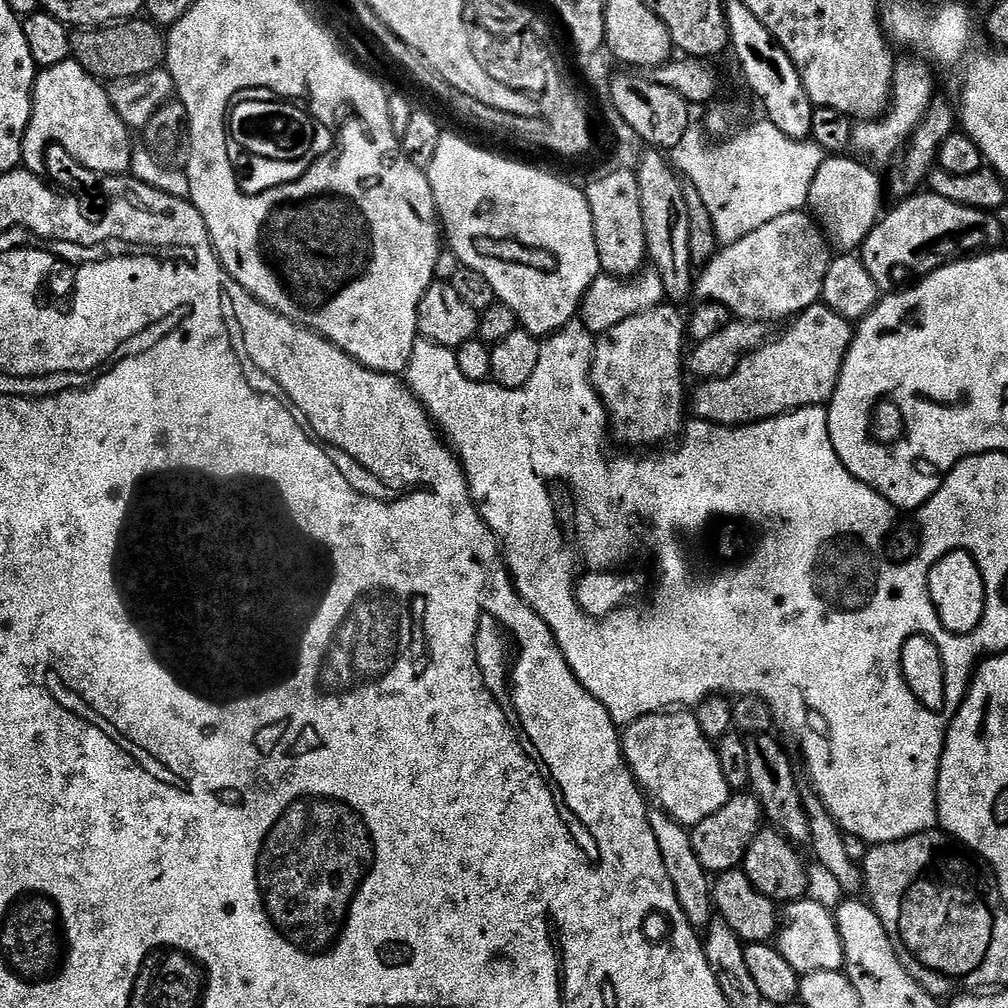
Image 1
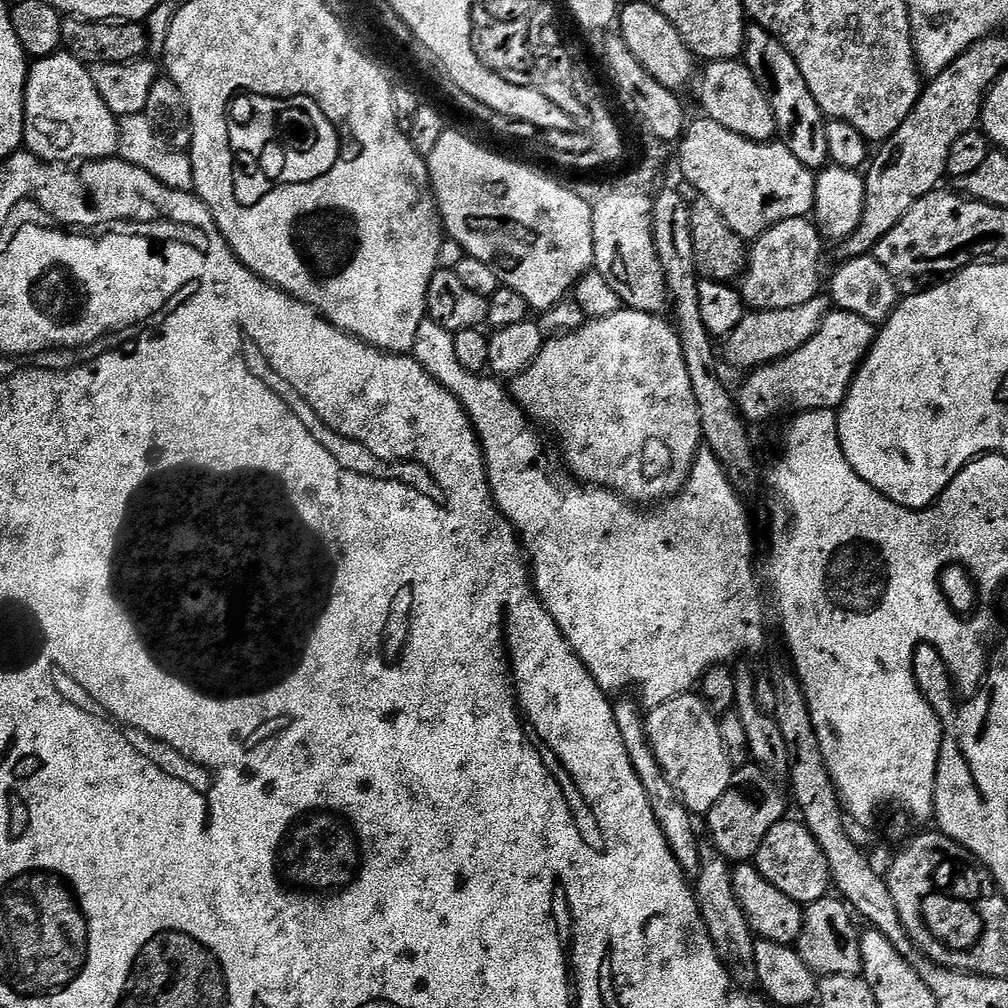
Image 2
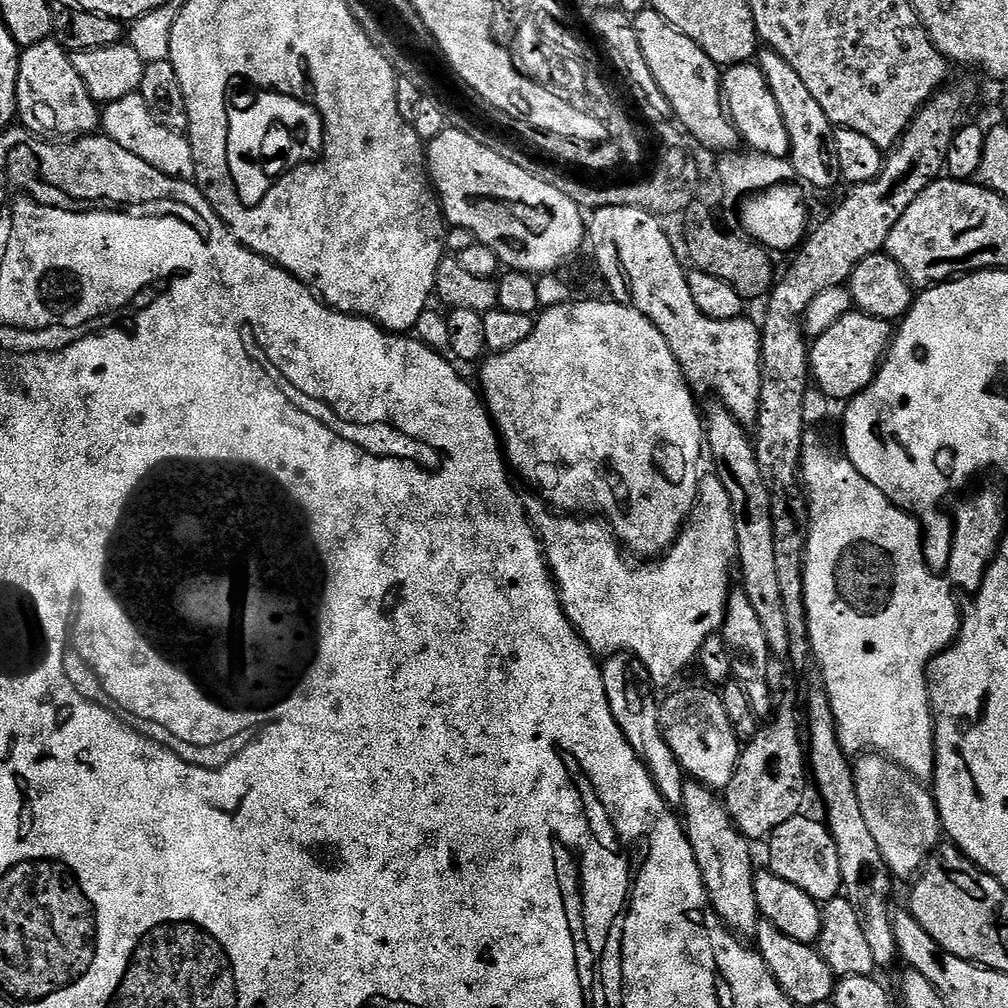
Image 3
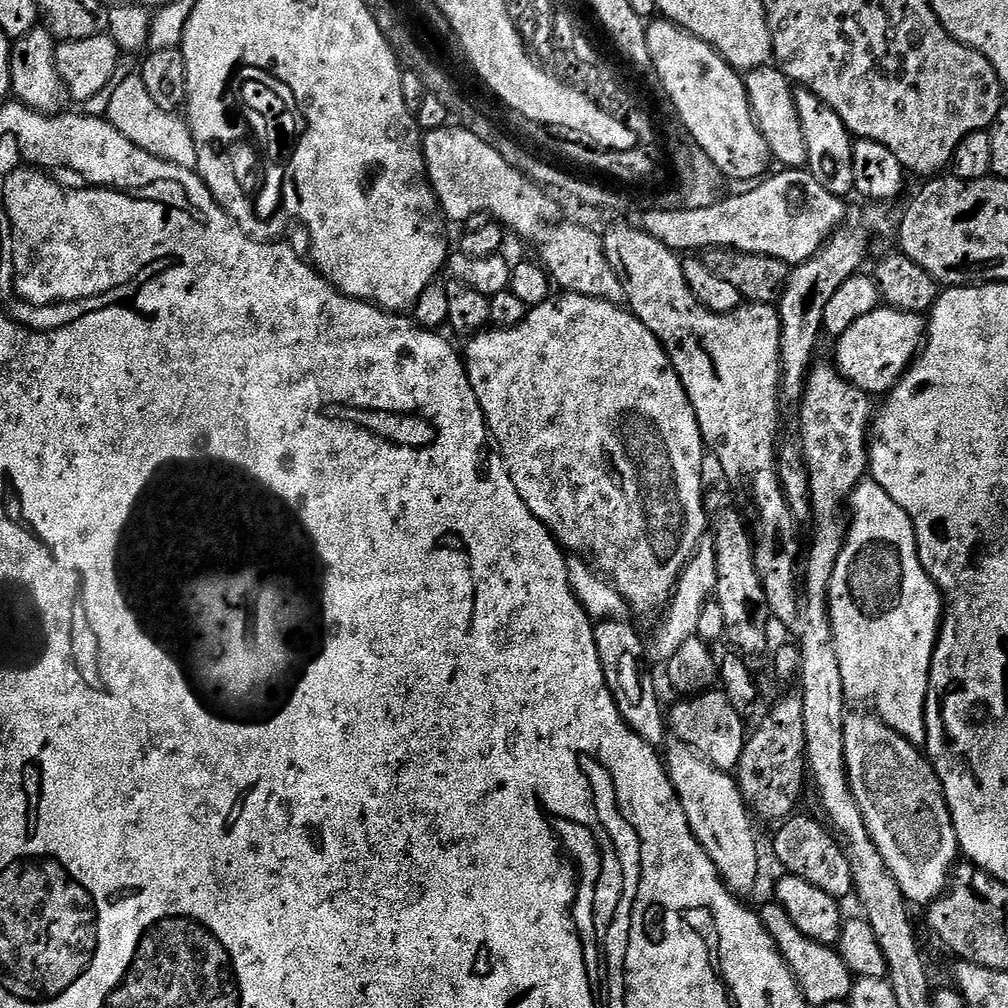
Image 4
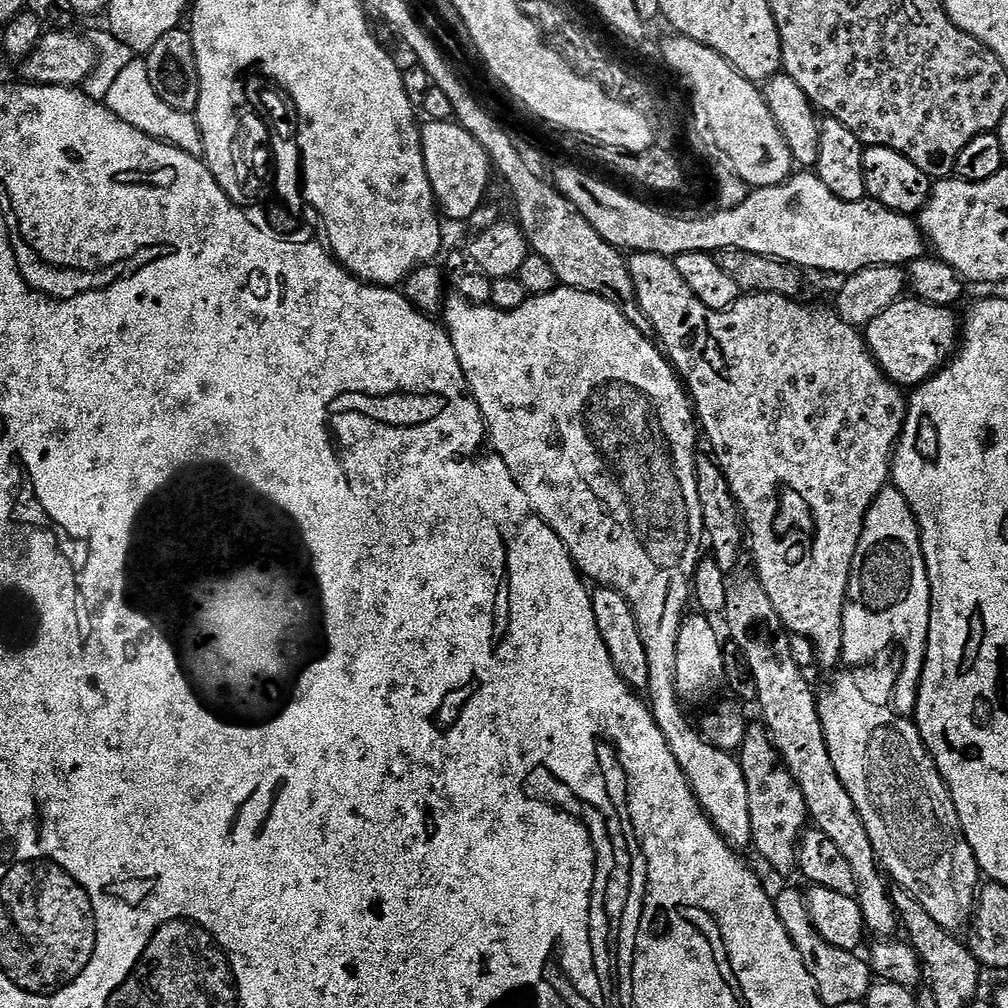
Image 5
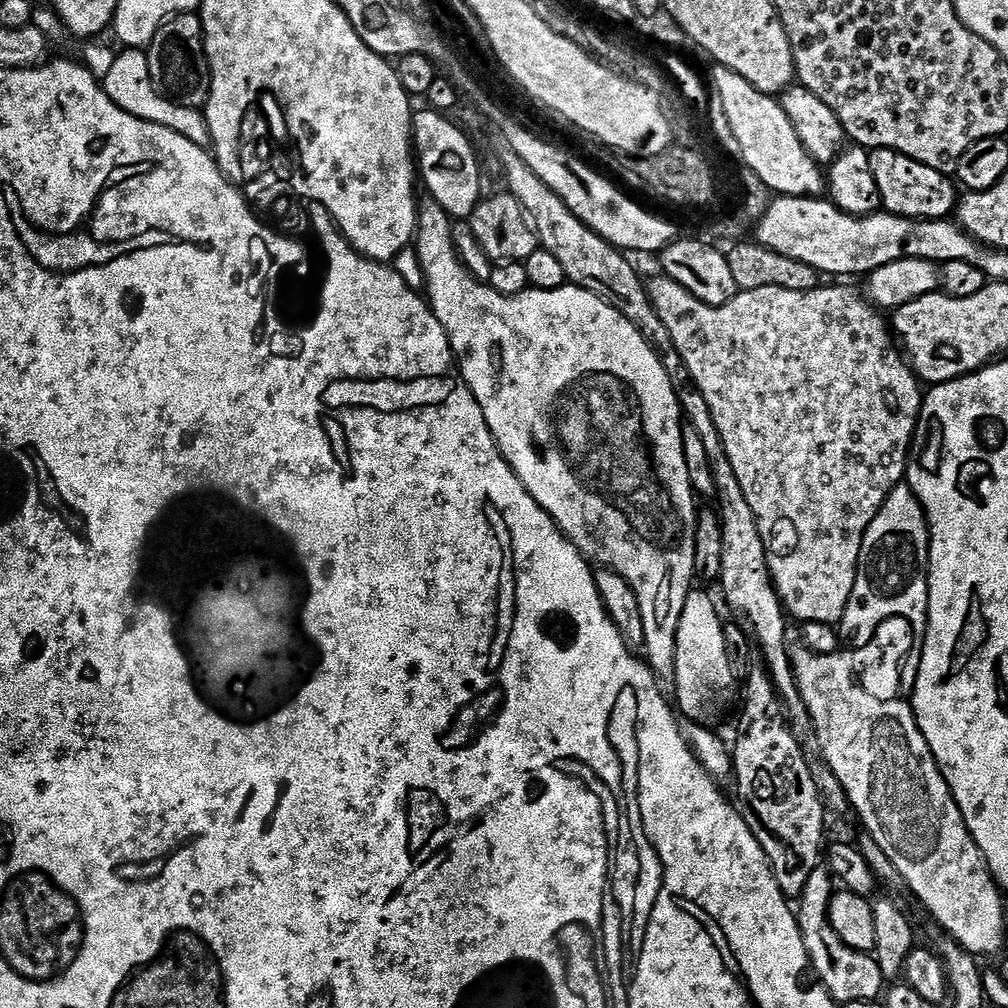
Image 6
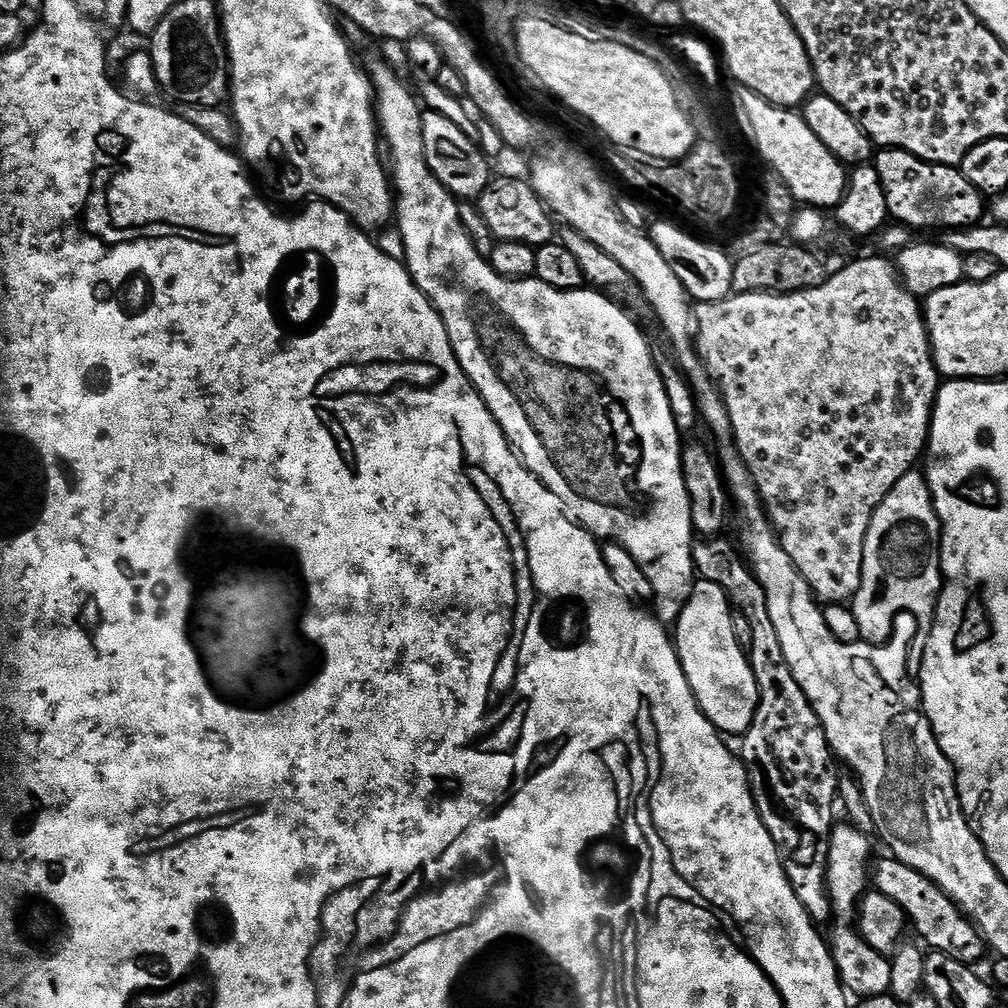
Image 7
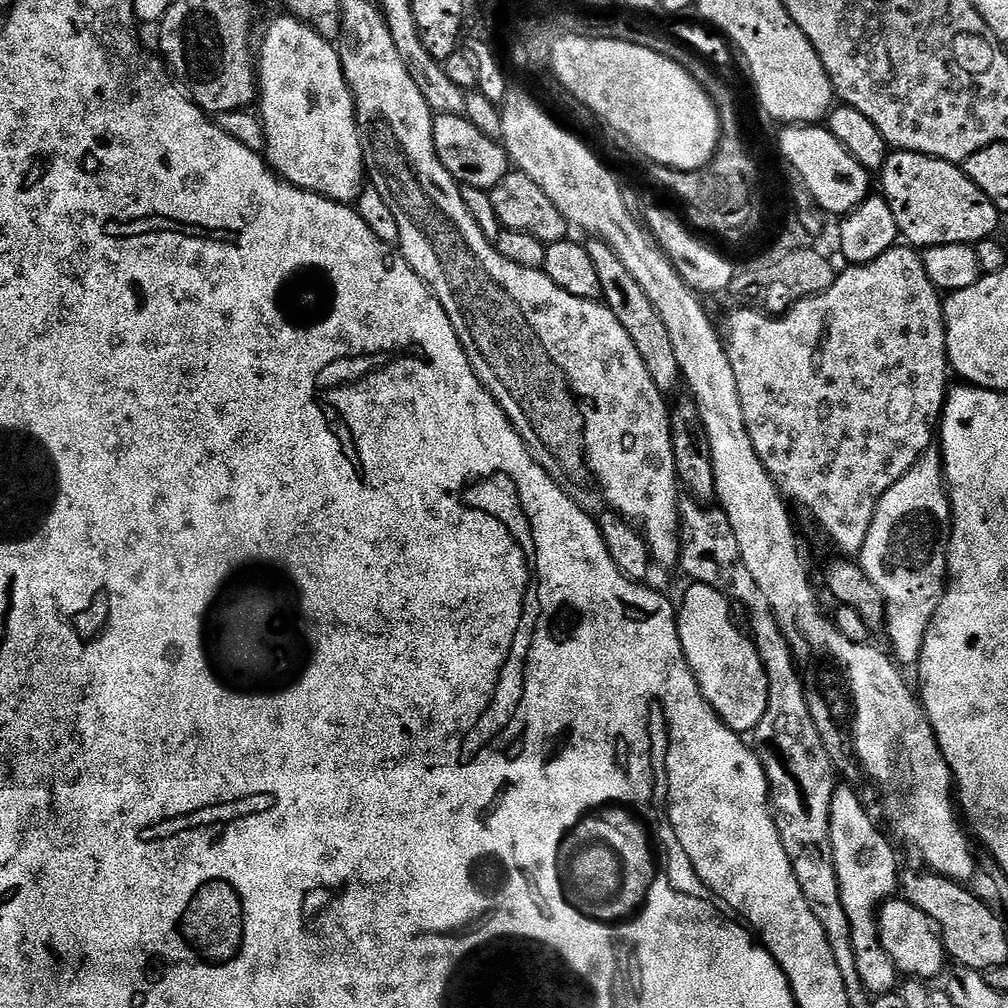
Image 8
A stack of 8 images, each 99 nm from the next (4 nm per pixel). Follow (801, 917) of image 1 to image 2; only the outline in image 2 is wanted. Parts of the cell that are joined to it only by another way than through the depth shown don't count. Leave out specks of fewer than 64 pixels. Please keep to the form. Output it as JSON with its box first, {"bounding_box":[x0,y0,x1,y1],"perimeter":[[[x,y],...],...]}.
{"bounding_box":[794,894,861,978],"perimeter":[[[832,894],[823,896],[818,902],[804,908],[804,925],[794,947],[802,962],[806,962],[806,966],[810,966],[810,970],[815,972],[817,977],[823,978],[834,974],[861,975],[861,929],[856,928],[852,918],[854,919],[854,916],[848,904]]]}

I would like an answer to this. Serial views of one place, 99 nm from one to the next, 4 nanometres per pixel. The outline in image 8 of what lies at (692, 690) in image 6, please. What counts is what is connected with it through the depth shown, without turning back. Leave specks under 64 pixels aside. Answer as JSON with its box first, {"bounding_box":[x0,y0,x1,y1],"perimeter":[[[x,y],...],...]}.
{"bounding_box":[676,582,768,734],"perimeter":[[[692,582],[687,586],[689,588],[684,592],[684,601],[679,601],[676,617],[684,656],[692,668],[692,673],[696,675],[697,682],[700,683],[702,694],[722,718],[722,722],[741,734],[755,733],[758,722],[762,722],[762,714],[766,714],[766,706],[768,705],[768,678],[762,664],[762,658],[751,639],[745,633],[744,636],[740,633],[743,632],[741,625],[732,620],[728,609],[728,597],[705,584]]]}

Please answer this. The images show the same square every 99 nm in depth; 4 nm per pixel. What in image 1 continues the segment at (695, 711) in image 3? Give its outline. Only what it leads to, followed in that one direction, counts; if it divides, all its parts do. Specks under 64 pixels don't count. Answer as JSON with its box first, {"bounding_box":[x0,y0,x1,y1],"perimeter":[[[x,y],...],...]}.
{"bounding_box":[622,710,730,826],"perimeter":[[[665,710],[638,718],[623,729],[622,747],[624,760],[632,771],[632,777],[650,797],[651,803],[661,808],[671,820],[685,826],[693,826],[726,806],[730,789],[725,775],[722,774],[716,744],[702,734],[702,726],[698,726],[698,718],[691,711]]]}

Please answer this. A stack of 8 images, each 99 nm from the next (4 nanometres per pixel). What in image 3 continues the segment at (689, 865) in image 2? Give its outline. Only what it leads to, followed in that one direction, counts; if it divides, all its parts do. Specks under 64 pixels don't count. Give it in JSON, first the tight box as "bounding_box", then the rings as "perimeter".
{"bounding_box":[602,654,686,810],"perimeter":[[[613,654],[603,661],[602,671],[606,698],[610,702],[610,714],[614,714],[614,722],[618,722],[618,730],[622,730],[634,754],[648,768],[658,794],[662,794],[669,808],[676,810],[684,802],[686,773],[674,758],[660,729],[660,704],[657,701],[643,700],[639,690],[636,689],[636,672],[632,669],[632,664],[634,665],[633,657],[628,654]]]}

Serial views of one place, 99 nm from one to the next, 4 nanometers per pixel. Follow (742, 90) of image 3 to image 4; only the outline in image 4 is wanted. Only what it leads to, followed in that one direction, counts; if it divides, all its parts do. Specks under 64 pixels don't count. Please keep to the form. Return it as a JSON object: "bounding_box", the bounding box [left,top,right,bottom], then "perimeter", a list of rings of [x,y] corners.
{"bounding_box":[744,66,807,170],"perimeter":[[[765,66],[747,73],[744,85],[756,125],[758,130],[762,130],[762,138],[766,138],[766,146],[770,146],[773,161],[788,170],[807,169],[806,138],[802,135],[802,122],[798,122],[796,93],[792,81],[779,68]]]}

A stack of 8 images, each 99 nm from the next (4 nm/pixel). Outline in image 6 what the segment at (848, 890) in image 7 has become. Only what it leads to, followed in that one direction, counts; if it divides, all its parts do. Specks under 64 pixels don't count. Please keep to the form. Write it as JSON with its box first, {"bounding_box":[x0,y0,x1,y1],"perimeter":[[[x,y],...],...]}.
{"bounding_box":[796,867,886,1006],"perimeter":[[[819,867],[812,871],[810,882],[806,882],[806,890],[798,898],[796,921],[802,930],[802,942],[806,942],[811,971],[816,971],[816,976],[820,979],[817,981],[832,995],[837,1005],[847,1006],[850,1002],[867,1000],[879,1001],[885,991],[886,981],[875,955],[847,948],[842,938],[834,934],[828,921],[828,904],[832,900],[833,891],[833,877],[823,867]]]}

